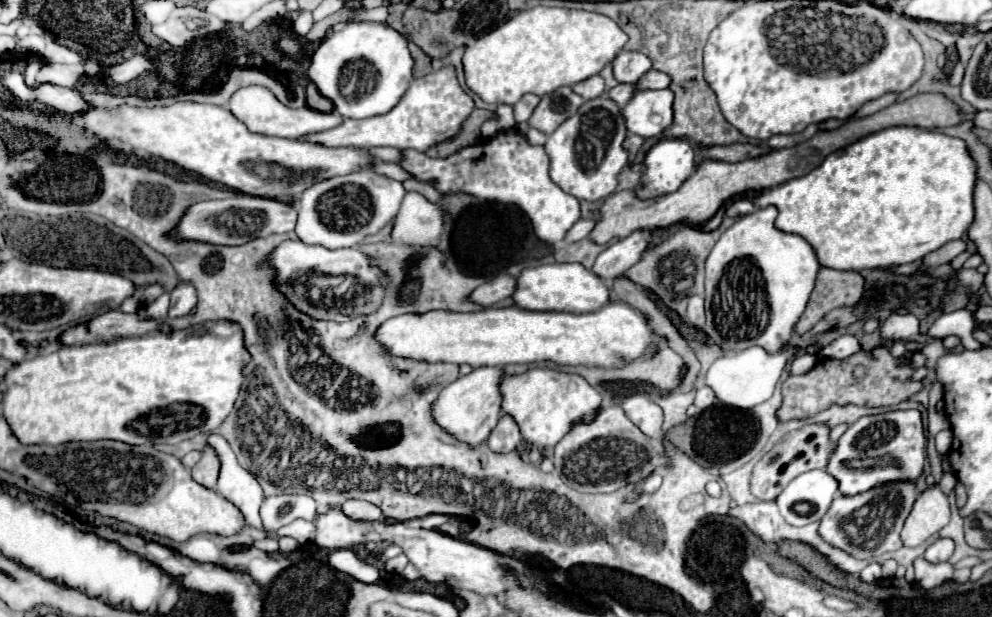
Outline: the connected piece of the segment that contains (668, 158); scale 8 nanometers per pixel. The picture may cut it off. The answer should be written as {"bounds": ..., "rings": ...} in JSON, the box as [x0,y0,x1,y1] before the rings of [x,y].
{"bounds":[634,139,694,199],"rings":[[[658,139],[646,151],[642,165],[642,179],[634,191],[638,191],[638,199],[652,199],[654,195],[666,195],[670,191],[676,191],[694,173],[694,151],[686,139]]]}

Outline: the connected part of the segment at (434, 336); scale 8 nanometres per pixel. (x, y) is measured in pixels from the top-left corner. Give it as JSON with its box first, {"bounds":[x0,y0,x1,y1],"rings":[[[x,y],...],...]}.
{"bounds":[374,303,662,367],"rings":[[[608,303],[592,313],[540,313],[518,307],[480,309],[472,313],[440,309],[404,313],[384,321],[378,331],[374,331],[374,341],[386,355],[426,363],[468,363],[470,367],[534,361],[620,367],[624,361],[652,353],[662,343],[662,339],[650,331],[646,317],[628,303]]]}

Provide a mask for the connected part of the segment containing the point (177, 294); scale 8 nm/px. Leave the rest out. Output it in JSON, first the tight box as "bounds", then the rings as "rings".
{"bounds":[170,281,198,317],"rings":[[[180,281],[172,291],[170,291],[170,317],[182,317],[188,315],[198,301],[198,291],[194,291],[194,283]]]}

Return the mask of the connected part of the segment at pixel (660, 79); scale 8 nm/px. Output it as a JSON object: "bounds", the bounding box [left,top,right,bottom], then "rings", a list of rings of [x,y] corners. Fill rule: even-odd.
{"bounds":[634,69,670,89],"rings":[[[650,69],[648,73],[644,73],[638,83],[634,83],[636,89],[666,89],[670,85],[670,77],[666,73],[654,71]]]}

